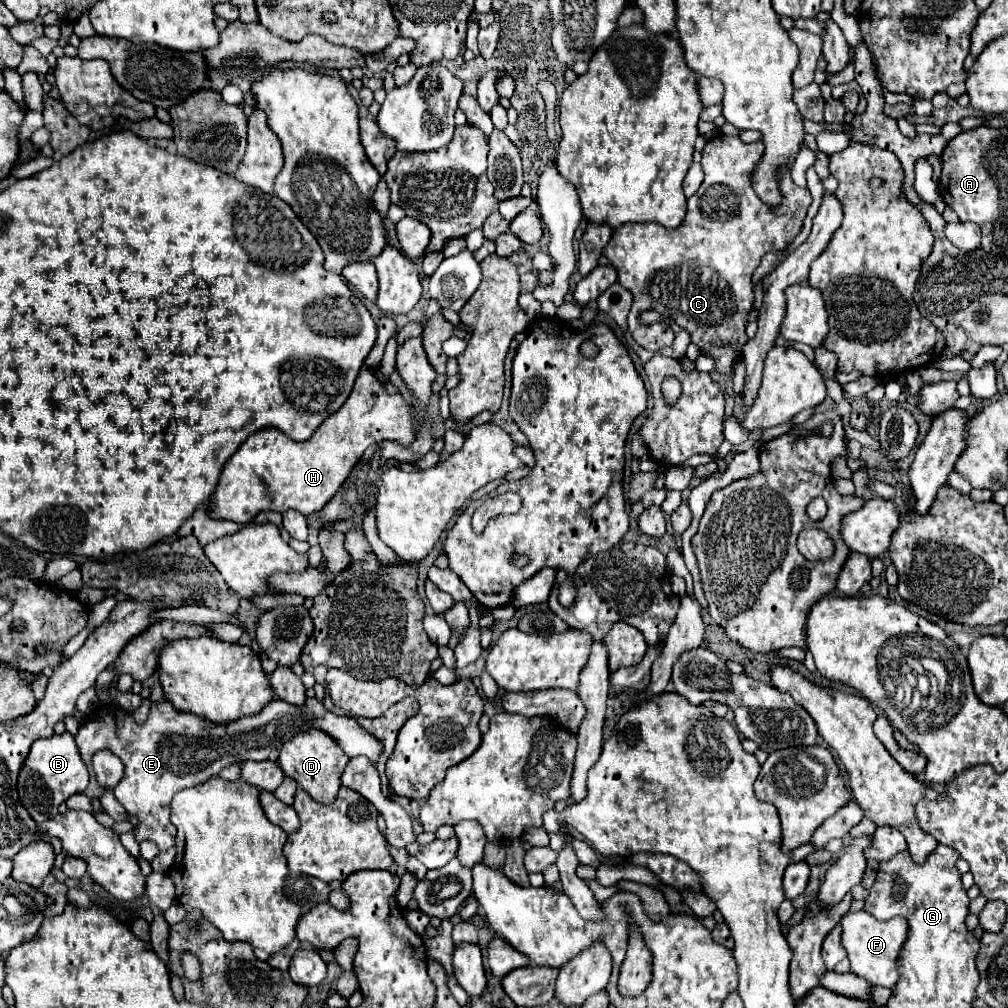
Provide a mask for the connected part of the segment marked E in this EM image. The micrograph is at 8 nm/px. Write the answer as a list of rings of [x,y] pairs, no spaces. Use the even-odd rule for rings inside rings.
[[[273,698],[259,714],[243,716],[227,724],[213,724],[211,720],[195,714],[177,712],[167,700],[153,702],[149,720],[141,726],[129,720],[127,712],[117,712],[113,706],[103,706],[91,720],[79,726],[75,742],[85,764],[91,764],[91,756],[105,748],[121,758],[125,774],[115,788],[115,796],[121,806],[141,822],[135,834],[137,842],[153,840],[163,852],[175,846],[177,830],[169,820],[169,808],[171,798],[179,790],[205,782],[221,768],[239,764],[241,760],[267,760],[269,754],[279,748],[279,744],[287,742],[291,734],[295,734],[295,730],[305,732],[311,728],[327,732],[349,758],[363,754],[375,762],[375,756],[379,756],[379,744],[375,744],[375,738],[363,730],[355,718],[335,716],[333,712],[325,710],[323,702],[317,698],[307,698],[303,708],[281,698]],[[289,716],[291,720],[297,718],[297,728],[289,726]]]

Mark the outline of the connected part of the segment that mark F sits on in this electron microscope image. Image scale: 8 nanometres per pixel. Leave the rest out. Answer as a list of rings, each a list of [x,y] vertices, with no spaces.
[[[865,910],[859,912],[847,912],[841,918],[841,942],[847,950],[847,956],[851,960],[851,970],[859,976],[863,976],[867,982],[871,982],[873,986],[887,986],[893,988],[899,980],[899,972],[897,972],[897,958],[899,952],[907,940],[907,920],[905,918],[891,918],[891,920],[877,920],[875,916],[871,916]]]

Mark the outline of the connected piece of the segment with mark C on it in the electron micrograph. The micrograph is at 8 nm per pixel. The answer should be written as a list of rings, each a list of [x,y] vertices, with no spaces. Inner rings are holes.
[[[717,134],[713,136],[705,148],[701,166],[705,172],[705,180],[701,188],[689,198],[687,218],[677,230],[667,230],[655,222],[643,224],[625,224],[617,228],[611,236],[611,242],[605,248],[605,256],[615,266],[619,284],[633,294],[633,306],[629,312],[629,332],[633,334],[635,342],[643,346],[641,326],[637,316],[643,310],[657,310],[663,316],[673,318],[681,328],[691,334],[691,342],[709,358],[715,360],[715,370],[723,376],[733,376],[733,366],[741,358],[743,344],[747,344],[747,316],[753,310],[753,284],[751,276],[755,268],[761,264],[761,258],[767,252],[785,250],[793,238],[799,234],[807,208],[811,204],[811,194],[807,188],[799,188],[789,174],[787,166],[779,168],[779,190],[783,194],[783,202],[779,206],[765,204],[751,186],[751,176],[761,156],[765,152],[763,142],[745,144],[737,136]],[[683,268],[711,268],[711,272],[683,272]]]

